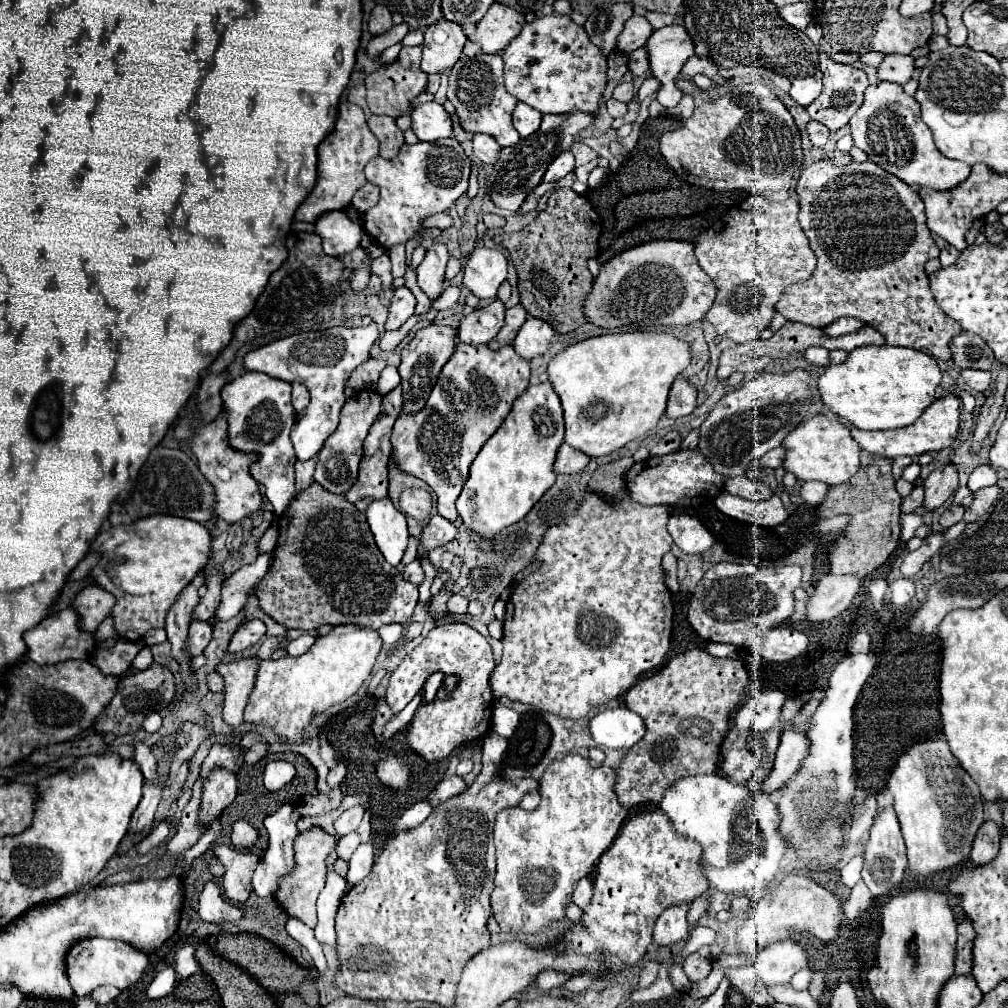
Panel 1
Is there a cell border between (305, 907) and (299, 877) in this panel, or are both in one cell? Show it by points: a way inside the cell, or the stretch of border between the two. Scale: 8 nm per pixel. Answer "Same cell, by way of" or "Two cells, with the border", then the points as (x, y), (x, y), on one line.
Same cell, by way of (304, 892)

